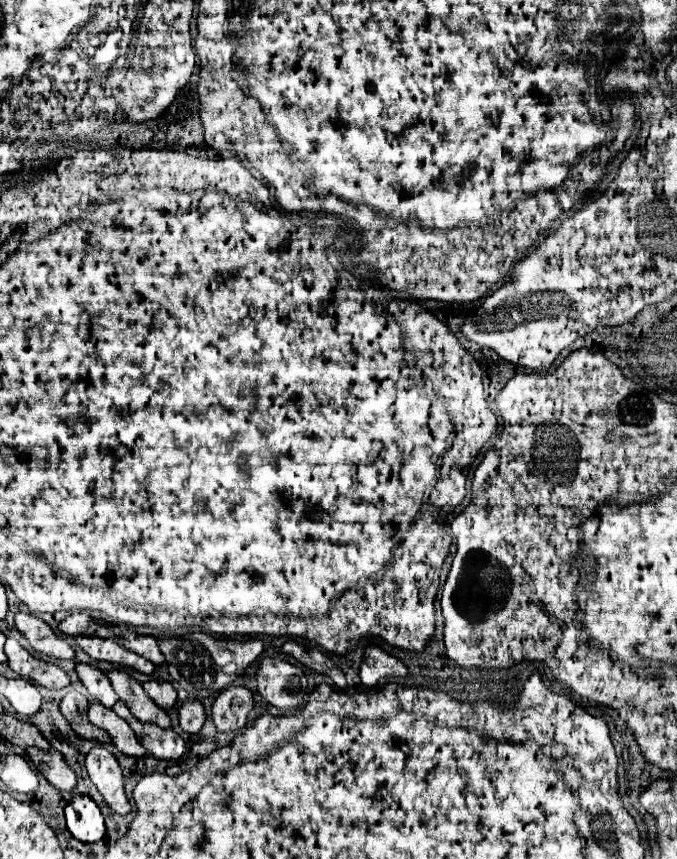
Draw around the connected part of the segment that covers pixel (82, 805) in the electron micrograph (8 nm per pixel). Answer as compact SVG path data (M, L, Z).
M71 795L65 805L65 819L71 835L83 843L99 841L105 835L103 815L89 795Z

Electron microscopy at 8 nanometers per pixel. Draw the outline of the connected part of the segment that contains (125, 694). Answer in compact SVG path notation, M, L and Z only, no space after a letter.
M109 671L109 681L113 683L113 689L117 691L119 699L129 707L129 711L135 715L135 719L143 723L155 723L159 727L171 727L171 719L167 711L155 705L151 697L145 695L139 681L135 681L127 671Z

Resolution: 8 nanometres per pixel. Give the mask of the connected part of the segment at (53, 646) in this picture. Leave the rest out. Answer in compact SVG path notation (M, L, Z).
M17 613L15 625L37 653L59 657L59 659L71 659L73 657L71 645L63 637L55 635L53 629L43 619L29 615L29 613Z

